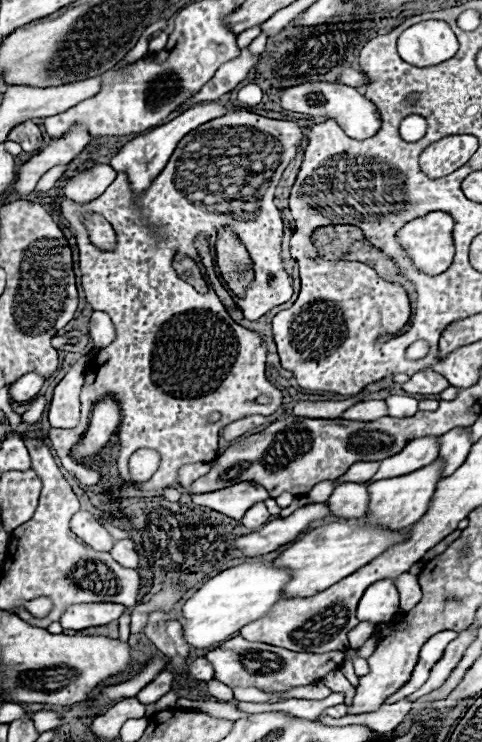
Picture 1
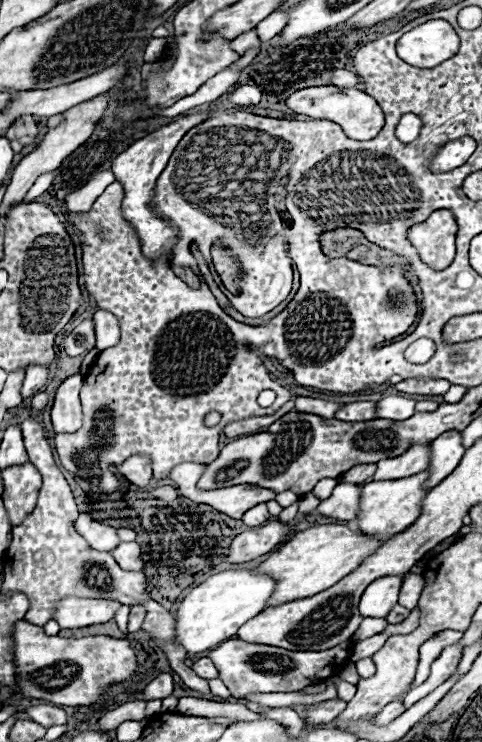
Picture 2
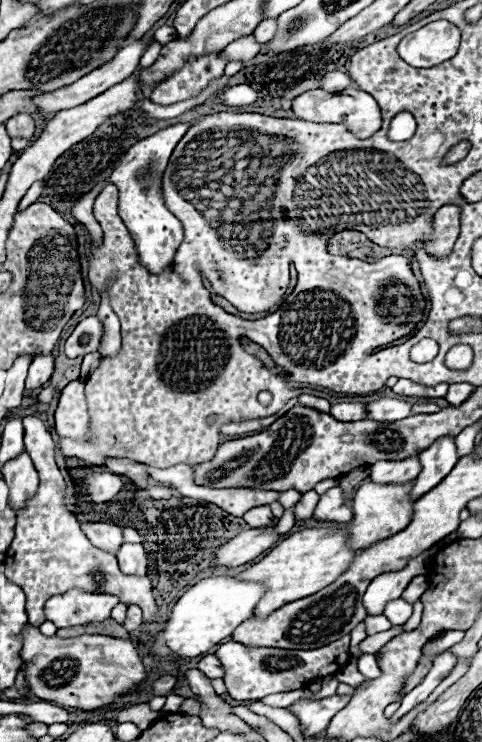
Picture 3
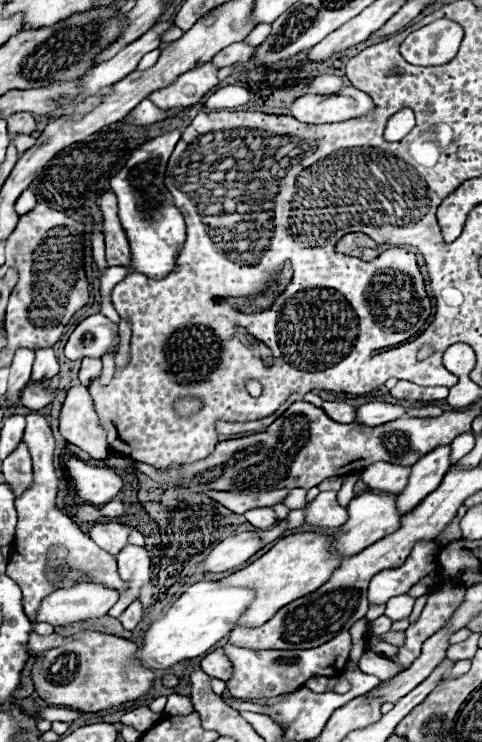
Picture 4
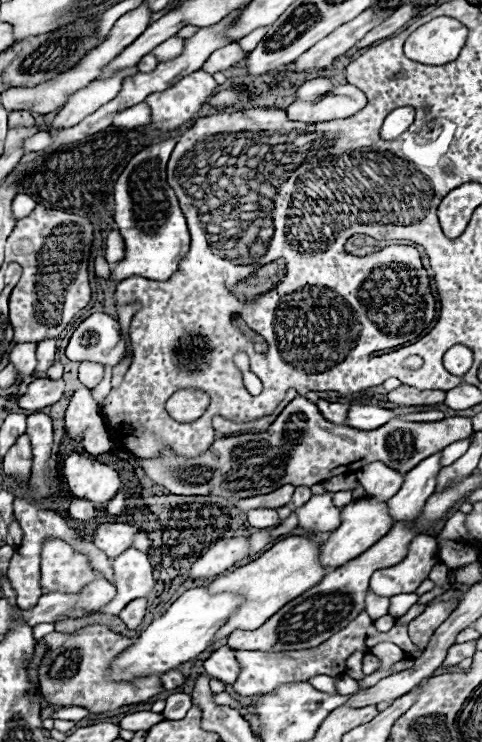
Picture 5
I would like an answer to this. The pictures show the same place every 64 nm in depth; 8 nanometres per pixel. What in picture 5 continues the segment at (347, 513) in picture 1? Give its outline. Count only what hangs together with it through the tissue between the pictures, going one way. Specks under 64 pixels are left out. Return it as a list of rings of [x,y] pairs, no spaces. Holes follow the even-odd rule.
[[[332,494],[312,496],[304,506],[294,510],[298,526],[308,532],[330,532],[340,526],[340,508],[332,504]]]

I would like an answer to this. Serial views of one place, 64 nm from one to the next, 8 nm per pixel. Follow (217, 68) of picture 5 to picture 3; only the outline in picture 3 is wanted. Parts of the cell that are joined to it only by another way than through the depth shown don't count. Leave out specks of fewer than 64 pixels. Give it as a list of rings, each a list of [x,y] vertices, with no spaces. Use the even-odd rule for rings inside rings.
[[[250,34],[250,36],[244,36],[244,38],[240,38],[240,40],[234,40],[232,44],[228,44],[224,50],[222,50],[222,58],[226,60],[226,62],[236,62],[236,60],[240,60],[240,62],[248,62],[248,60],[252,60],[256,54],[258,54],[258,50],[260,50],[260,44],[254,40],[254,36]]]

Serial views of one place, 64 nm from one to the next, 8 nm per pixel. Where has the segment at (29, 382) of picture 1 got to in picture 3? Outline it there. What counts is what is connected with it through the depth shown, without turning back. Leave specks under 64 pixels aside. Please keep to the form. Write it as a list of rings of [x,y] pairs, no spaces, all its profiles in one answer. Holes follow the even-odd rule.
[[[54,354],[34,356],[26,378],[26,392],[42,388],[52,378],[52,374],[54,374]]]

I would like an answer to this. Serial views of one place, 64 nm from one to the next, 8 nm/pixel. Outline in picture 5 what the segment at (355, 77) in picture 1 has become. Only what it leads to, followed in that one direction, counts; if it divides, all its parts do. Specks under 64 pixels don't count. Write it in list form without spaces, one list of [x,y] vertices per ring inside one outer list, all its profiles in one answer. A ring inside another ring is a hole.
[[[314,78],[304,82],[298,90],[296,90],[296,100],[314,100],[316,96],[322,96],[326,92],[332,90],[332,82],[326,78]]]

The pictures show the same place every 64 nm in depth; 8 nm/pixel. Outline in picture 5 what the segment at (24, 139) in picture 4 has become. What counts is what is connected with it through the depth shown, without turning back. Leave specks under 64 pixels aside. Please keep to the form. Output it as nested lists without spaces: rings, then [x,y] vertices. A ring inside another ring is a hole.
[[[38,132],[36,136],[32,136],[32,138],[28,138],[26,142],[24,142],[24,150],[28,150],[28,152],[38,152],[38,150],[42,150],[42,148],[46,148],[48,146],[48,132]]]

